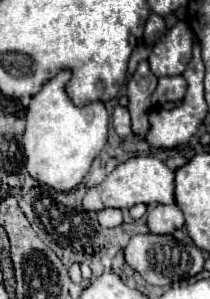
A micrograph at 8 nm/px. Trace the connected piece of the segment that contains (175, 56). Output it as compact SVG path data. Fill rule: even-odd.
M177 22L153 46L149 54L151 72L157 78L183 74L191 60L191 44L193 44L193 30L185 22Z

